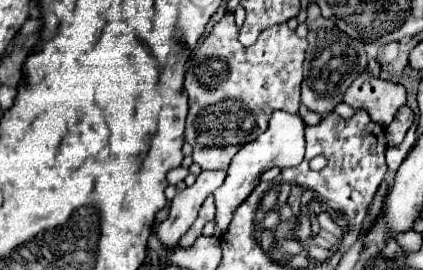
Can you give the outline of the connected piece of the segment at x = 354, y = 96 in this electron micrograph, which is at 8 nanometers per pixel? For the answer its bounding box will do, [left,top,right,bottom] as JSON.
[344,73,406,126]

